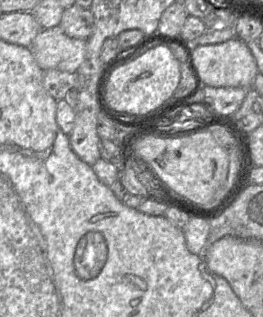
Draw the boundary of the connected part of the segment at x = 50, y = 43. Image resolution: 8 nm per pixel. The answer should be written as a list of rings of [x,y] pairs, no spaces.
[[[60,26],[41,29],[28,47],[43,70],[76,72],[86,55],[86,40],[68,36]]]

